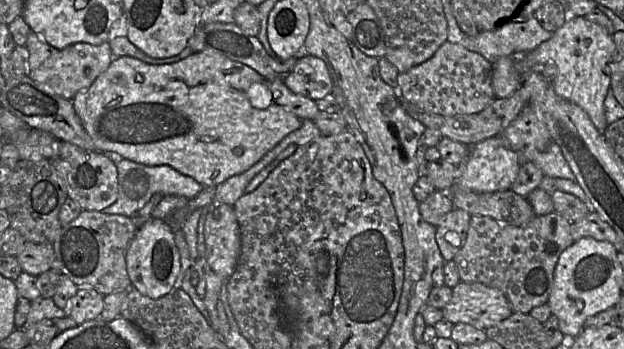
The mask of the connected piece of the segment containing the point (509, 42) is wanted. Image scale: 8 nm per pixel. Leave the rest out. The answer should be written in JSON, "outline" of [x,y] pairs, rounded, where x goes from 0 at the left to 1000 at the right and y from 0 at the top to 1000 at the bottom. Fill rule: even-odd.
{"outline":[[[857,49],[837,63],[811,66],[787,89],[769,89],[764,103],[747,100],[729,52],[716,54],[716,117],[776,163],[788,186],[804,160],[840,155],[880,115],[885,92],[869,80]]]}

